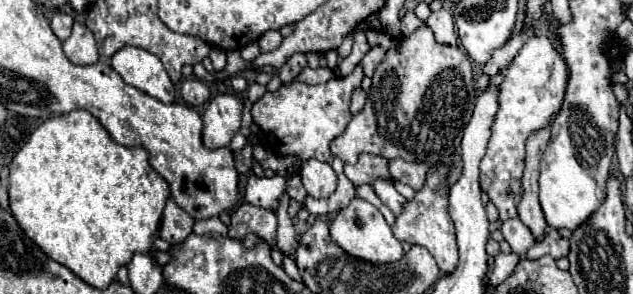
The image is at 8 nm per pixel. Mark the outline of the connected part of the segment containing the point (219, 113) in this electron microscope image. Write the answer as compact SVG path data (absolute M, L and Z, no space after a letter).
M217 94L209 108L203 114L203 144L207 148L221 148L229 146L229 140L239 132L241 128L241 116L243 116L243 98L237 94Z

